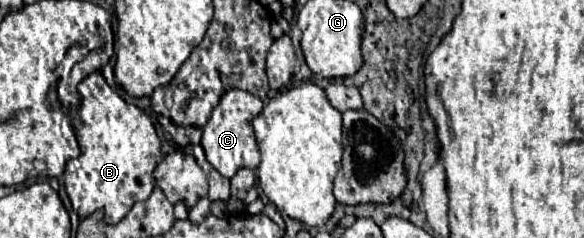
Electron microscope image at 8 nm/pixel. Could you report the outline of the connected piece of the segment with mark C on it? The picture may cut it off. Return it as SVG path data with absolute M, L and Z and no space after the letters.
M229 90L217 108L213 108L213 114L209 122L203 126L203 138L201 146L205 150L205 158L209 164L225 178L231 178L239 168L251 168L255 170L259 166L259 148L255 142L255 134L251 128L251 120L261 112L263 102L243 90Z

